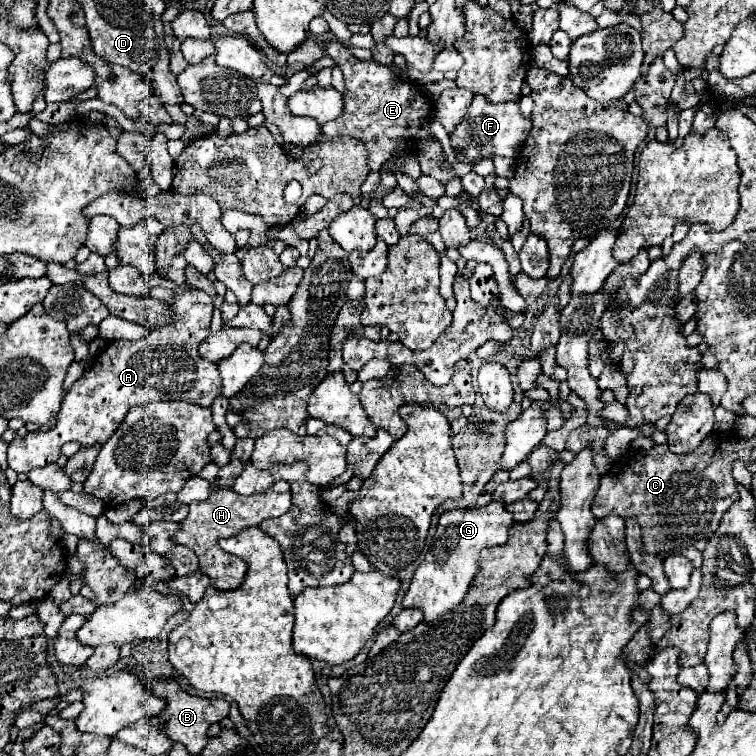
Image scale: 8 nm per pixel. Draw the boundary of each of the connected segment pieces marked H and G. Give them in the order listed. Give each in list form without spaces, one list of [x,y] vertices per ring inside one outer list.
[[[279,480],[277,484],[267,488],[265,494],[251,494],[251,496],[241,496],[229,488],[217,488],[211,492],[211,496],[207,500],[189,504],[189,514],[175,530],[173,540],[195,552],[195,556],[199,560],[199,570],[211,578],[211,582],[213,582],[211,586],[215,586],[219,590],[231,590],[231,588],[241,586],[241,580],[247,572],[247,564],[241,558],[235,558],[235,556],[223,552],[217,546],[217,540],[233,536],[235,532],[239,532],[243,528],[257,526],[265,518],[281,516],[289,510],[289,506],[291,506],[291,488],[285,480]]]
[[[493,500],[477,510],[451,510],[443,512],[433,536],[433,544],[425,552],[425,560],[415,570],[409,590],[403,598],[403,608],[417,608],[423,612],[423,622],[433,624],[441,614],[457,608],[465,598],[473,576],[477,572],[475,558],[483,548],[493,548],[507,542],[507,530],[513,516],[505,510],[501,500]]]

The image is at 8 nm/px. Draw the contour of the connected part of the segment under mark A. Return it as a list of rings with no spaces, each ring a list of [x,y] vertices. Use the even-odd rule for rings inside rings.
[[[187,284],[177,286],[173,292],[175,292],[173,304],[169,306],[171,322],[149,328],[141,340],[107,342],[107,346],[93,358],[91,368],[85,370],[85,374],[65,394],[55,428],[47,432],[27,432],[25,436],[17,436],[13,442],[9,442],[9,448],[7,448],[9,468],[13,468],[15,472],[29,472],[31,468],[43,468],[47,464],[53,464],[59,458],[61,446],[65,442],[79,442],[83,448],[89,448],[93,444],[103,444],[123,422],[131,406],[149,404],[157,400],[189,400],[191,404],[197,404],[197,406],[205,406],[205,408],[211,406],[213,398],[221,392],[221,378],[217,372],[217,364],[201,358],[197,354],[197,348],[209,336],[213,298],[203,290],[191,290]]]

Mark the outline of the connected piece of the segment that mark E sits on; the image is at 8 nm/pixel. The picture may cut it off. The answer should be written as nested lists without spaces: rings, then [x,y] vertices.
[[[329,40],[325,44],[325,54],[335,60],[335,64],[343,70],[345,90],[343,90],[343,112],[337,120],[323,126],[327,136],[353,136],[365,144],[367,150],[367,166],[375,172],[391,158],[395,152],[395,142],[399,138],[407,140],[425,140],[431,138],[427,128],[433,112],[433,104],[421,88],[409,84],[401,76],[393,76],[385,66],[377,66],[373,60],[359,62],[349,54],[343,42]]]

